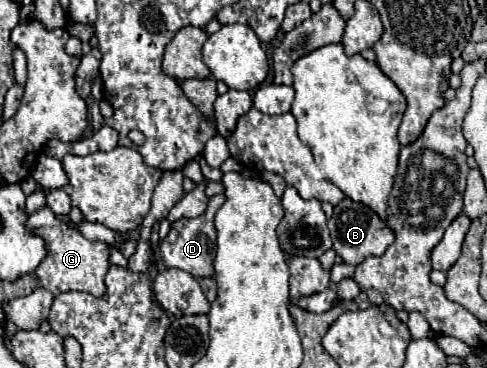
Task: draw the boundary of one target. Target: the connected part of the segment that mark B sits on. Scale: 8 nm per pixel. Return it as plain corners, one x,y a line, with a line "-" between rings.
343,198
341,204
333,208
333,214
327,220
327,226
333,240
333,250
351,266
361,264
369,256
381,256
395,240
395,234
371,208
367,208
365,204
357,204
349,198

